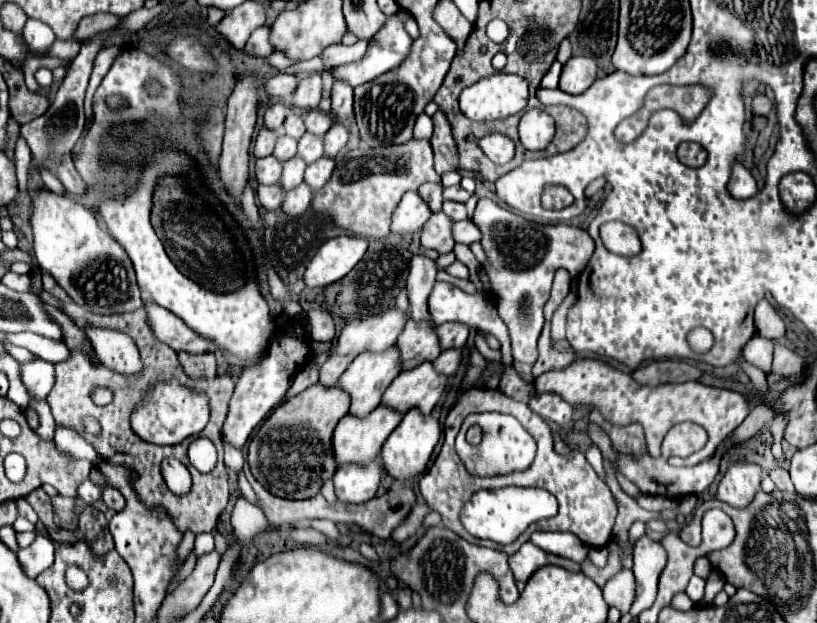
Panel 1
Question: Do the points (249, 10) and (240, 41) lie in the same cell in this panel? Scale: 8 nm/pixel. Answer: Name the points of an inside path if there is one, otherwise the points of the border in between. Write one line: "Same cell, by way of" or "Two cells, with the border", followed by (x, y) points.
Same cell, by way of (243, 29)

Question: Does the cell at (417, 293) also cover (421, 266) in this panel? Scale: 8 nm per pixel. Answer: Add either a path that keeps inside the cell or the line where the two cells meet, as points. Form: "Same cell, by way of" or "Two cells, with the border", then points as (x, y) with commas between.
Same cell, by way of (416, 280)

